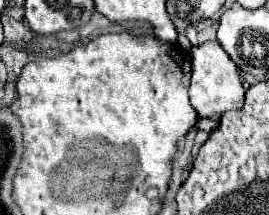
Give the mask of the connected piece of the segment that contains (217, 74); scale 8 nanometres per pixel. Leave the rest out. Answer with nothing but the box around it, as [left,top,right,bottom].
[189,41,245,117]

